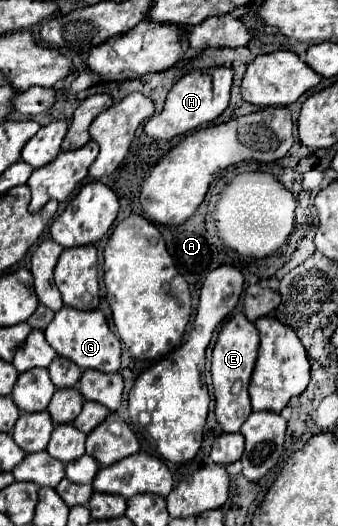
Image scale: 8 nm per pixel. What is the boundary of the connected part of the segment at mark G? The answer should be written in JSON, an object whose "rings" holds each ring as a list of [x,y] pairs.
{"rings":[[[62,307],[48,329],[44,331],[46,341],[52,349],[70,361],[74,361],[80,369],[98,369],[98,371],[118,371],[120,369],[120,339],[110,331],[106,317],[102,311],[78,311],[72,307]]]}

